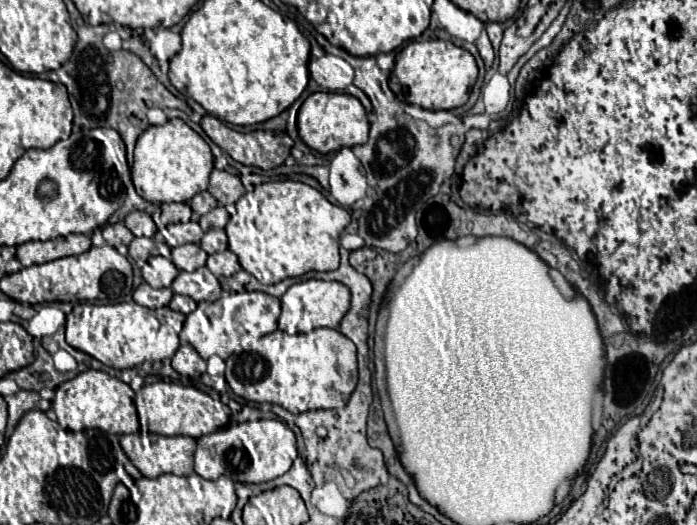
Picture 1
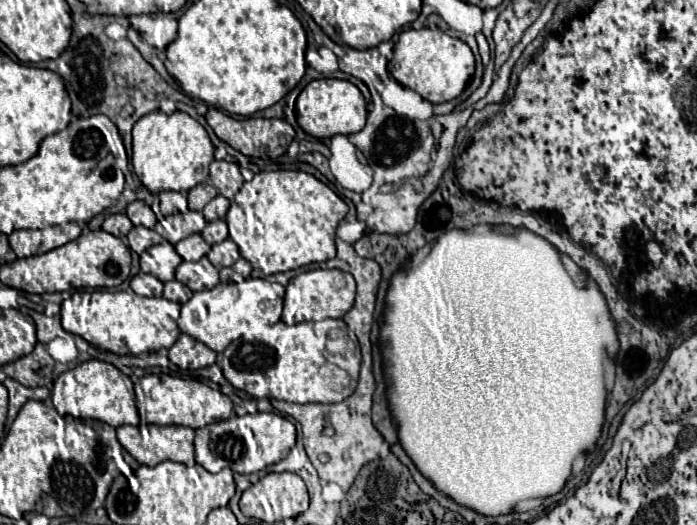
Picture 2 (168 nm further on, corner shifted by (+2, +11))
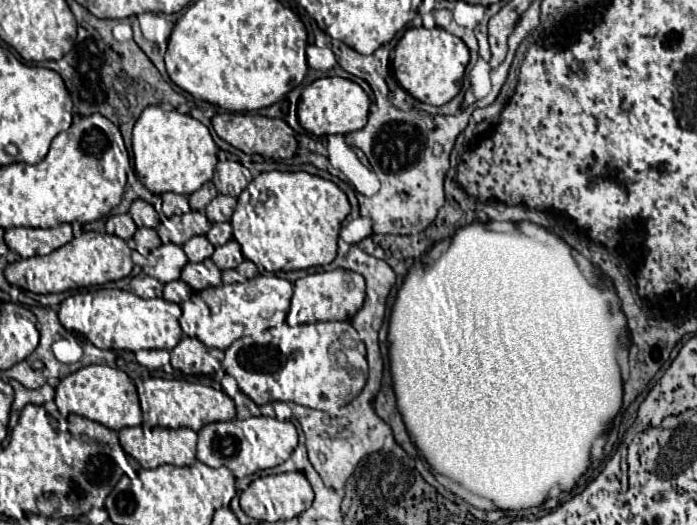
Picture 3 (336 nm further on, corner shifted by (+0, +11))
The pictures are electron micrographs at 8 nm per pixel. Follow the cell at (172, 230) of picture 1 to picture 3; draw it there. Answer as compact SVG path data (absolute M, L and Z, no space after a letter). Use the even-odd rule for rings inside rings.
M188 211L184 215L163 218L157 233L163 244L182 245L186 239L194 235L208 233L212 223L206 219L202 211Z

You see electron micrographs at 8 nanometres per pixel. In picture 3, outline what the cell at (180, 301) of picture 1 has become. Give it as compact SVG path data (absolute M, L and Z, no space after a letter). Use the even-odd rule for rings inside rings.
M170 281L164 285L164 299L172 303L184 303L192 295L192 289L184 281Z

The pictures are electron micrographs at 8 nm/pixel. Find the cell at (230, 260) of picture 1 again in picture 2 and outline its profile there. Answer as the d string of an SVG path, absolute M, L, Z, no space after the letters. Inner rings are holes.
M226 239L226 241L218 243L218 245L212 245L212 249L210 249L210 253L206 257L210 259L210 263L216 269L222 269L222 267L234 265L240 259L240 253L238 253L238 245L232 239Z

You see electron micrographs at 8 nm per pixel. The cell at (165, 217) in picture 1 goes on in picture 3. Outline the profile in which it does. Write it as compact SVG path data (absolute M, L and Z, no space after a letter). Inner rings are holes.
M166 192L158 195L153 207L158 214L164 214L167 217L182 215L191 210L188 202L188 196L172 192Z

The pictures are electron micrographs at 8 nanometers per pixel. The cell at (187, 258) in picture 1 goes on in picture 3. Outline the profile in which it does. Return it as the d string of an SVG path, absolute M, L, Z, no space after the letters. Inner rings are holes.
M204 235L192 237L190 241L186 241L186 243L182 245L182 249L184 249L184 253L186 253L188 261L194 261L194 263L204 261L204 259L208 259L208 257L214 253L212 243L210 243Z

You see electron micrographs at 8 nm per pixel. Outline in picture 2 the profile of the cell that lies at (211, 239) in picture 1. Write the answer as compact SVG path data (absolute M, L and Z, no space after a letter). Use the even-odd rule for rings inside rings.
M218 219L218 221L210 221L204 231L202 231L202 237L208 245L214 245L214 243L220 243L224 239L228 239L228 227L226 227L226 221L224 219Z

